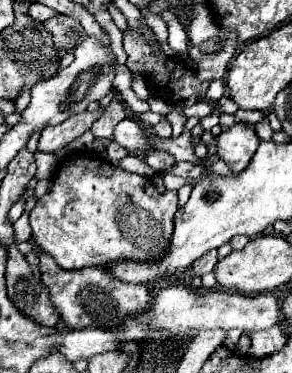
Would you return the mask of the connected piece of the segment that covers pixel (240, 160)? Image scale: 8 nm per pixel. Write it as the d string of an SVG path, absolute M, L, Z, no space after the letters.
M234 124L218 136L218 156L232 168L234 174L240 174L252 160L260 140L256 132L246 124Z

